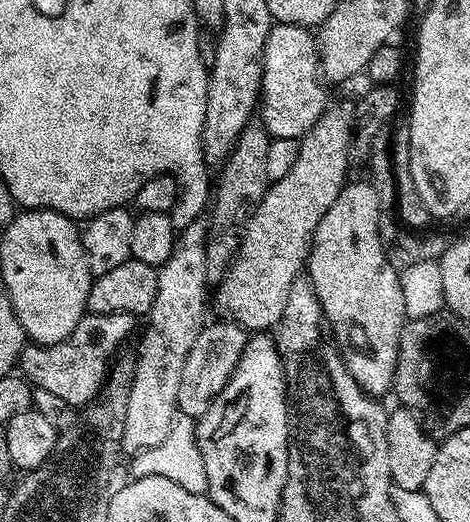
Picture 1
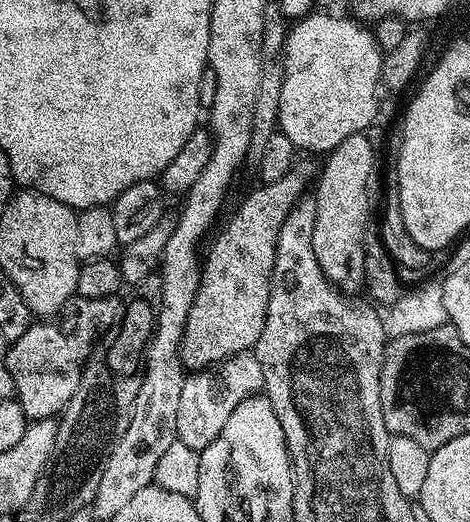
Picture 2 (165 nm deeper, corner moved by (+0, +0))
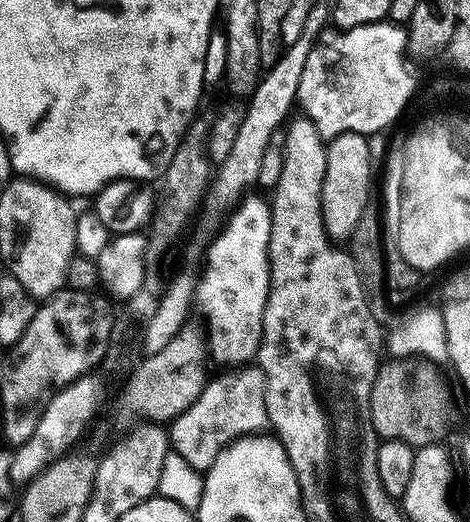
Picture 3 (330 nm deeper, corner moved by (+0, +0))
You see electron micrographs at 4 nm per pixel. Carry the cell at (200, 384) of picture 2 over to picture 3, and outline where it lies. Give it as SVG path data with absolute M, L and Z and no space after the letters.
M246 366L233 372L236 373L229 380L209 379L199 398L170 424L171 451L182 454L182 458L186 458L186 462L201 474L207 472L210 466L214 466L214 458L222 454L227 444L241 440L244 436L263 433L269 427L264 372L259 366Z

